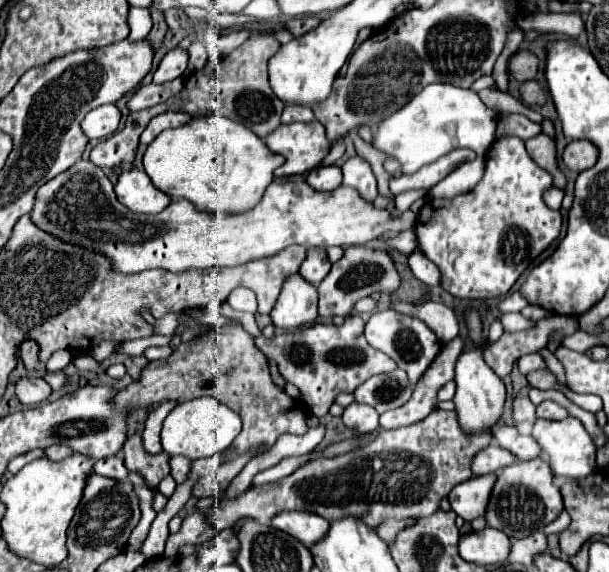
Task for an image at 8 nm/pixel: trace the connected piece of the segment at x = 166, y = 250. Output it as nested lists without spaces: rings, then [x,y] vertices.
[[[78,160],[68,172],[58,174],[56,178],[48,180],[44,186],[40,186],[36,194],[36,206],[32,210],[32,220],[38,224],[38,228],[44,228],[46,232],[52,232],[60,240],[68,240],[86,248],[96,248],[98,252],[104,252],[112,264],[114,270],[124,274],[134,274],[150,268],[164,268],[170,272],[180,272],[186,268],[214,268],[214,266],[240,266],[250,260],[272,256],[292,244],[300,246],[354,246],[354,244],[368,244],[382,234],[396,228],[396,218],[390,216],[388,210],[376,208],[372,202],[364,200],[354,188],[340,186],[332,192],[316,192],[312,190],[304,180],[290,180],[290,182],[272,182],[260,204],[248,212],[240,214],[208,214],[198,212],[198,208],[190,200],[176,200],[170,202],[168,208],[160,214],[134,214],[124,204],[118,202],[114,188],[104,172],[104,168],[94,166],[90,160]]]

